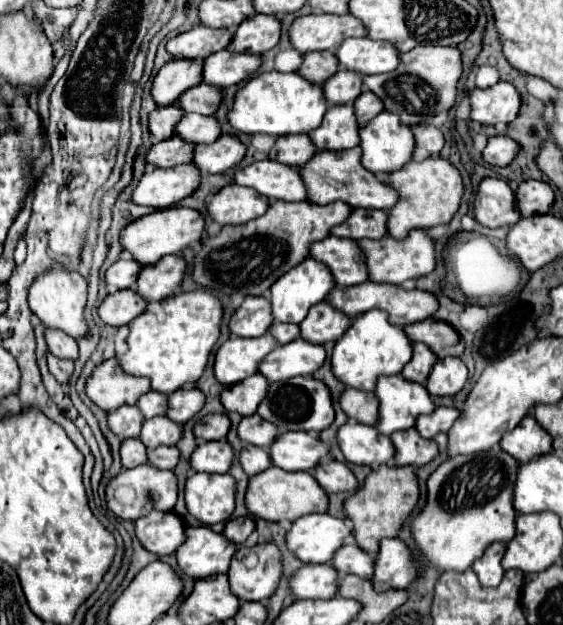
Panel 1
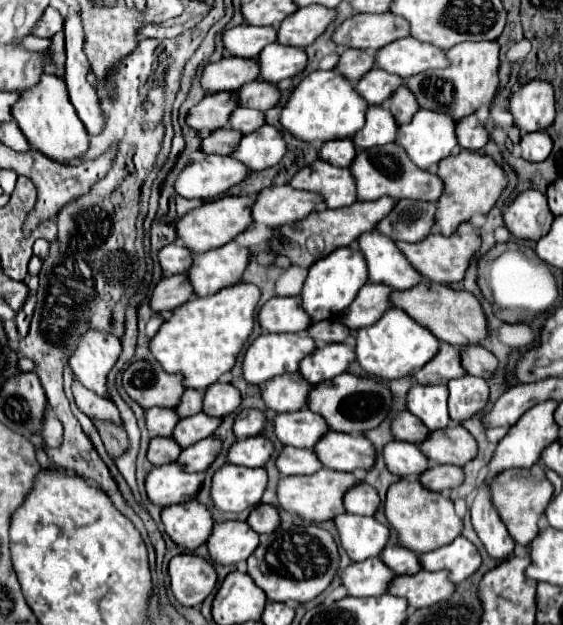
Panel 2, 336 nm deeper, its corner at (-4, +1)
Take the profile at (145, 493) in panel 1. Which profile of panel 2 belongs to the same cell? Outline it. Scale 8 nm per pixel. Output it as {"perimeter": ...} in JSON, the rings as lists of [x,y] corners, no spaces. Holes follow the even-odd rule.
{"perimeter":[[[169,463],[155,467],[147,475],[147,495],[155,505],[161,507],[183,503],[197,495],[203,479],[205,473],[189,473],[183,471],[181,465]]]}

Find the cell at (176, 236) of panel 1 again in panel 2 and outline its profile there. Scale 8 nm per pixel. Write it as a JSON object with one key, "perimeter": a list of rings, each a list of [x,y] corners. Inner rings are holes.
{"perimeter":[[[239,195],[239,197],[221,197],[221,199],[215,199],[215,201],[207,201],[205,205],[193,209],[191,213],[187,213],[185,217],[179,219],[177,223],[177,235],[179,239],[189,247],[193,249],[193,253],[205,253],[209,249],[217,249],[229,241],[233,241],[239,233],[243,233],[251,223],[253,223],[253,217],[251,217],[251,207],[255,203],[255,195],[249,197],[249,195]]]}

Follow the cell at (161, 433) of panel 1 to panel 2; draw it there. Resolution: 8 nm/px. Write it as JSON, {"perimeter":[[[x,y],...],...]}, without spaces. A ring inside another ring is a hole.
{"perimeter":[[[197,413],[197,415],[185,417],[179,421],[179,425],[173,431],[173,439],[185,449],[185,447],[213,435],[219,425],[221,425],[221,419],[209,417],[207,413]]]}

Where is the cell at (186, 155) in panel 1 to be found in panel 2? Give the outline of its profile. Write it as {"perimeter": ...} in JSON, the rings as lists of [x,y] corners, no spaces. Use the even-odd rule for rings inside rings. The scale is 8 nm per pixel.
{"perimeter":[[[223,127],[213,131],[209,137],[203,139],[203,151],[209,153],[217,153],[217,155],[231,155],[233,149],[237,149],[237,141],[241,141],[241,133],[237,133],[235,129]]]}

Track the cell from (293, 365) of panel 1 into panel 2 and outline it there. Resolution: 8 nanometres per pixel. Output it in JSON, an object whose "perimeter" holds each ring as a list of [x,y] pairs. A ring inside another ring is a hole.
{"perimeter":[[[327,343],[315,349],[309,357],[301,361],[301,375],[317,385],[321,381],[333,379],[349,369],[355,361],[355,349],[345,343]]]}

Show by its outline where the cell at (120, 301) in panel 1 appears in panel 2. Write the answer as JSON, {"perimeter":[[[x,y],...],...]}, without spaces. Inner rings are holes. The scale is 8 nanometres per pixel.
{"perimeter":[[[171,275],[171,277],[163,277],[151,297],[151,309],[153,311],[165,311],[165,309],[175,309],[183,303],[187,303],[189,299],[193,299],[193,287],[189,285],[189,279],[183,275]]]}

